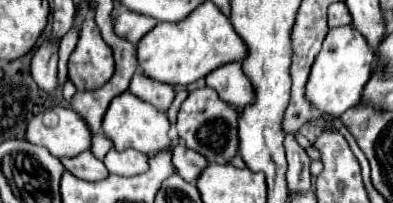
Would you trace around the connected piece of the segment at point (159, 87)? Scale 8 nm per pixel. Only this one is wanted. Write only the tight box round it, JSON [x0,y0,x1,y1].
[129,72,173,110]

